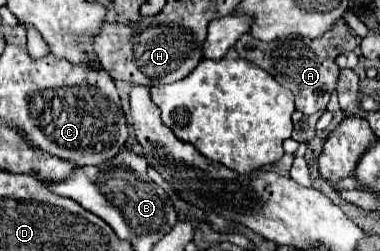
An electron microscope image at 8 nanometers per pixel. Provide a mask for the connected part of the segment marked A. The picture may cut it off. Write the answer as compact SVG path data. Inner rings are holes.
M340 19L340 23L336 23L336 27L332 27L332 31L326 31L324 35L316 37L314 41L304 39L304 37L286 37L286 39L276 39L276 41L264 43L264 41L254 39L250 33L246 33L234 45L234 49L238 51L238 55L242 59L252 61L260 69L272 73L280 85L290 89L296 99L296 109L304 115L312 115L316 111L326 109L328 99L330 99L332 91L336 89L338 73L340 73L340 69L334 61L340 53L352 51L354 47L356 47L356 37L352 35L352 31L344 19Z

